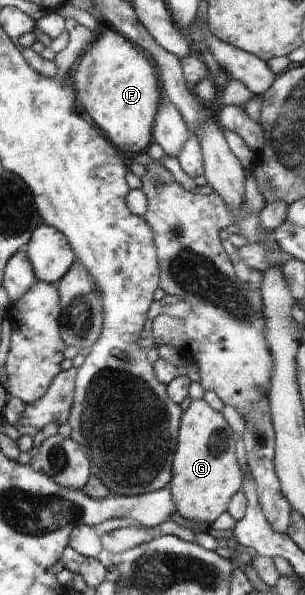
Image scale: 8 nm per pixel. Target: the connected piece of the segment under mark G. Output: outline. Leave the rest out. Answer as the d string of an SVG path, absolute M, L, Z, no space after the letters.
M203 398L191 401L183 412L183 429L179 429L179 457L175 457L174 477L167 486L181 517L207 525L227 511L229 499L243 485L235 443L237 439L221 412L211 409Z

